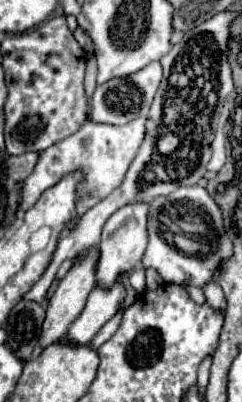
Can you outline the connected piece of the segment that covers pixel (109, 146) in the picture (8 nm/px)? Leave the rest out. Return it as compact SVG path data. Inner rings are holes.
M146 118L132 120L124 126L86 122L78 132L60 140L60 144L54 144L52 148L44 150L40 154L40 160L38 160L34 172L24 180L20 206L24 210L28 210L46 188L54 186L64 174L70 174L80 168L84 172L84 180L78 186L78 196L80 196L78 198L78 216L82 216L90 206L94 206L98 200L108 196L116 186L120 186L132 158L136 156L140 144L144 140L144 132L146 132Z

